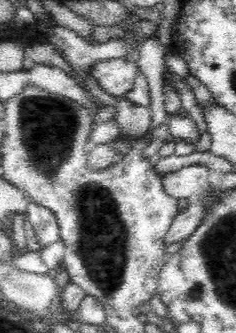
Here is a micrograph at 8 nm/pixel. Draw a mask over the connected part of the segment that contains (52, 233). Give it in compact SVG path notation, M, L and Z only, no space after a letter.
M28 199L28 201L25 219L34 228L33 235L29 235L29 239L38 241L43 248L57 242L57 240L61 240L59 223L57 223L57 217L53 215L53 211L45 206L33 203L31 199Z

